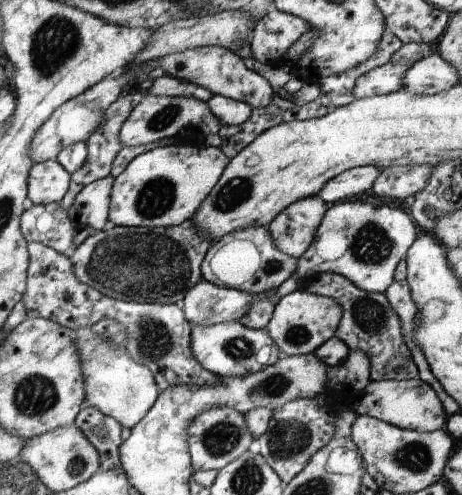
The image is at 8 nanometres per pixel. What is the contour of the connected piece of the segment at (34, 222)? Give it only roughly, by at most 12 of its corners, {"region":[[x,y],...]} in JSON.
{"region":[[30,204],[21,217],[29,243],[76,251],[77,224],[62,204]]}

